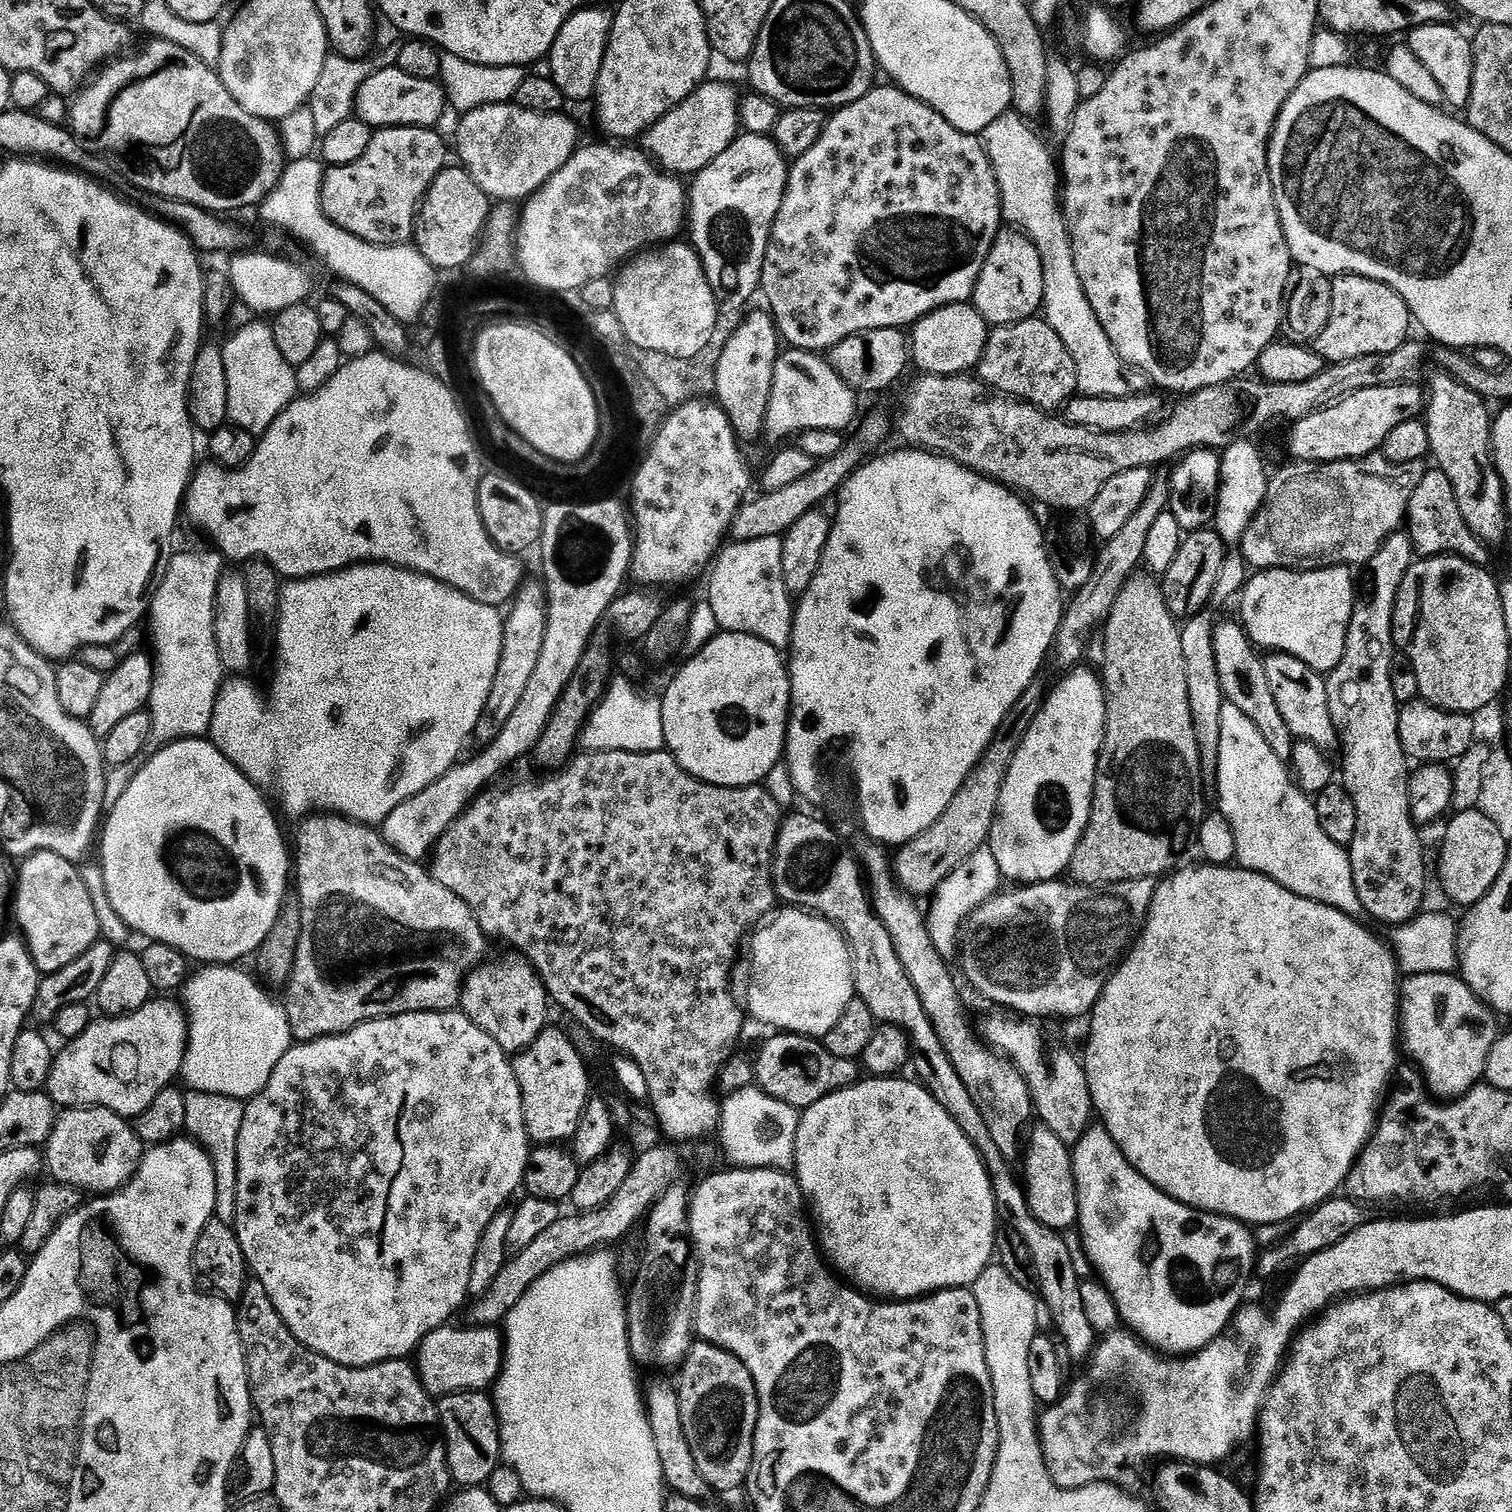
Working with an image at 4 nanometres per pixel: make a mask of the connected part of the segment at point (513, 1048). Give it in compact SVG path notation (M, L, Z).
M523 958L512 959L516 960L496 960L493 964L485 962L479 968L473 968L465 978L464 986L460 990L459 1007L464 1015L470 1018L470 1022L474 1022L479 1028L486 1030L486 1034L490 1034L490 1038L494 1038L494 1042L498 1042L498 1046L502 1046L504 1052L519 1054L534 1043L540 1032L549 1023L550 997L535 968Z

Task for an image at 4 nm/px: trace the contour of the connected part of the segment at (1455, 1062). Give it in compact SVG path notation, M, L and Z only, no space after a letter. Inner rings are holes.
M1452 972L1414 974L1408 976L1406 982L1408 982L1406 1008L1408 1004L1409 1058L1425 1072L1423 1073L1425 1077L1441 1076L1444 1080L1483 1081L1488 1055L1502 1032L1502 1027L1500 1028L1499 1022L1496 1021L1497 1013L1476 996L1465 980Z

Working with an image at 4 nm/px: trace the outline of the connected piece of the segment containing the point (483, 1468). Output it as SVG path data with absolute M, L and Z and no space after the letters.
M483 1391L456 1392L437 1401L437 1419L441 1423L447 1450L448 1471L459 1487L485 1485L500 1464L500 1432L493 1399Z

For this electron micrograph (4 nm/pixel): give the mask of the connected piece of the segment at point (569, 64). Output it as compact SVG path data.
M589 6L580 9L558 30L558 38L550 53L551 80L564 95L565 101L588 100L596 95L598 74L602 70L608 39L612 33L613 13L604 8Z

